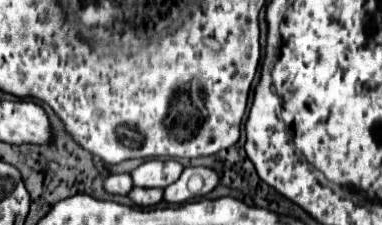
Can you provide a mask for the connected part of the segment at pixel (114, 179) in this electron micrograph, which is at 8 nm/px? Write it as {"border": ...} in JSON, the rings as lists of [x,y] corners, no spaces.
{"border":[[[111,174],[105,178],[105,190],[109,194],[127,194],[133,188],[131,174]]]}

